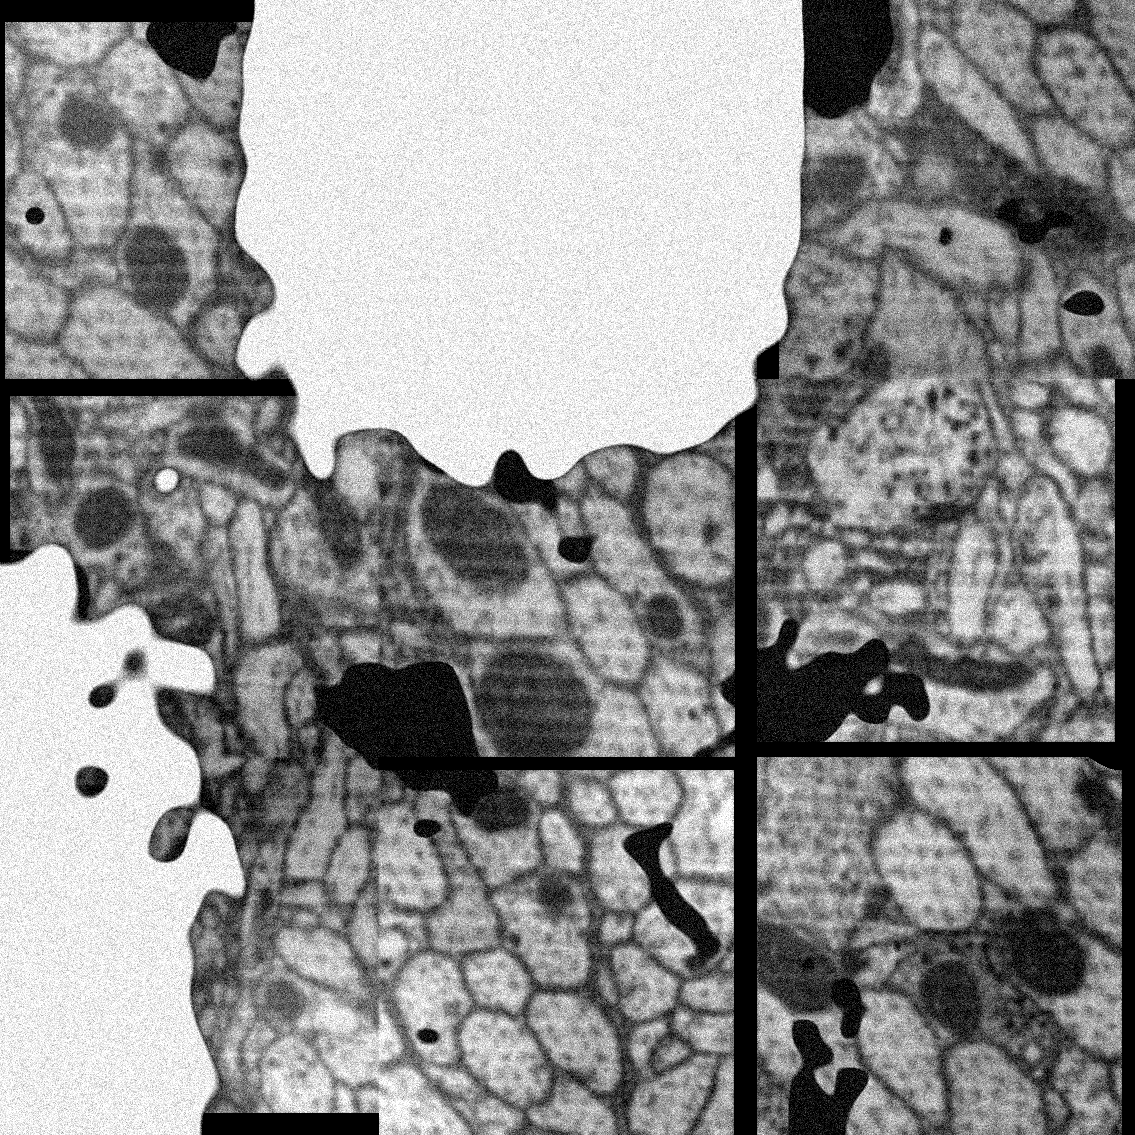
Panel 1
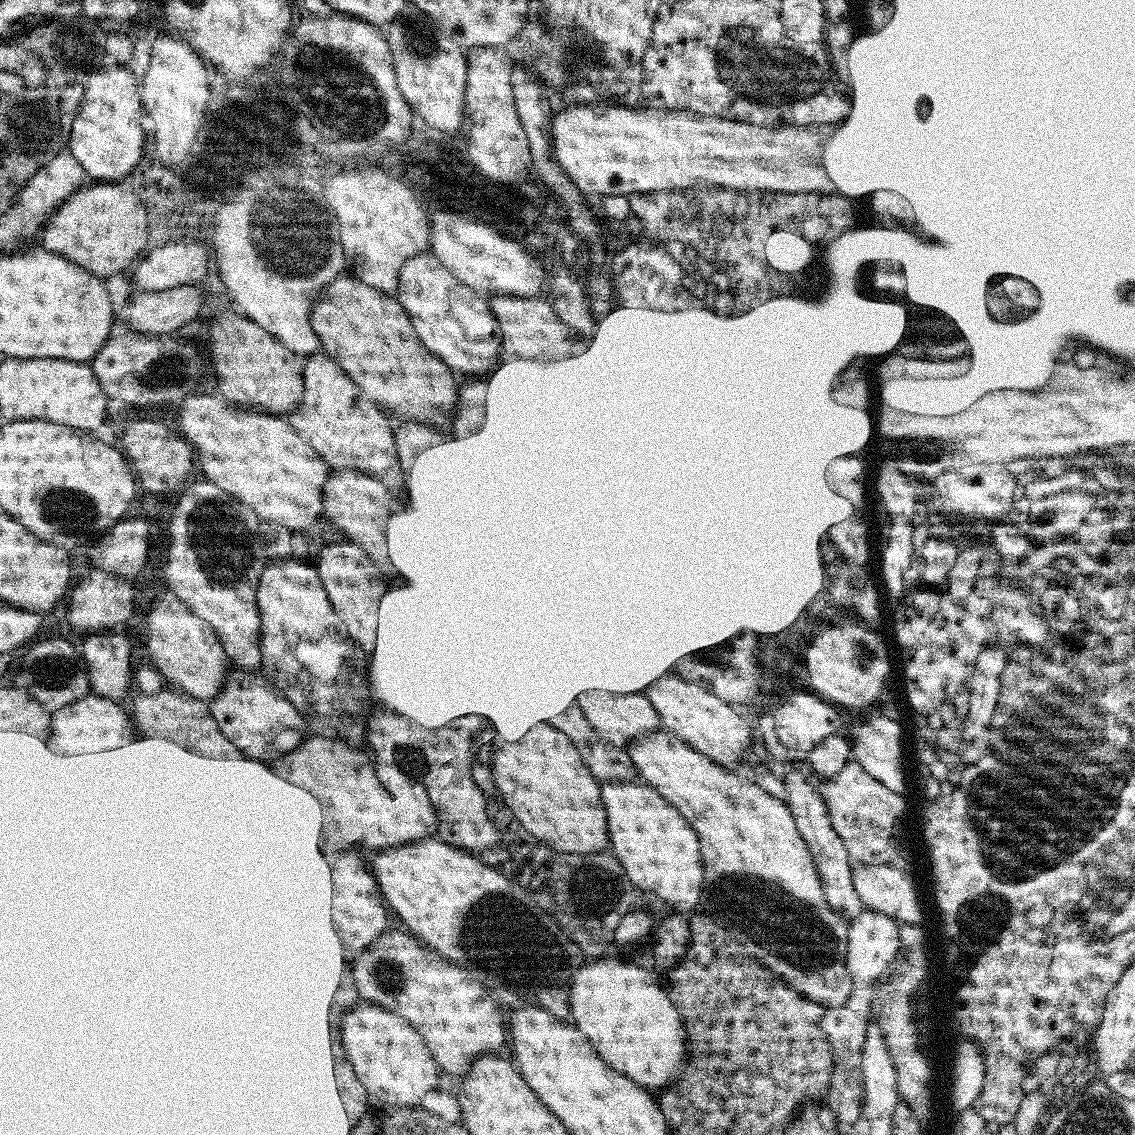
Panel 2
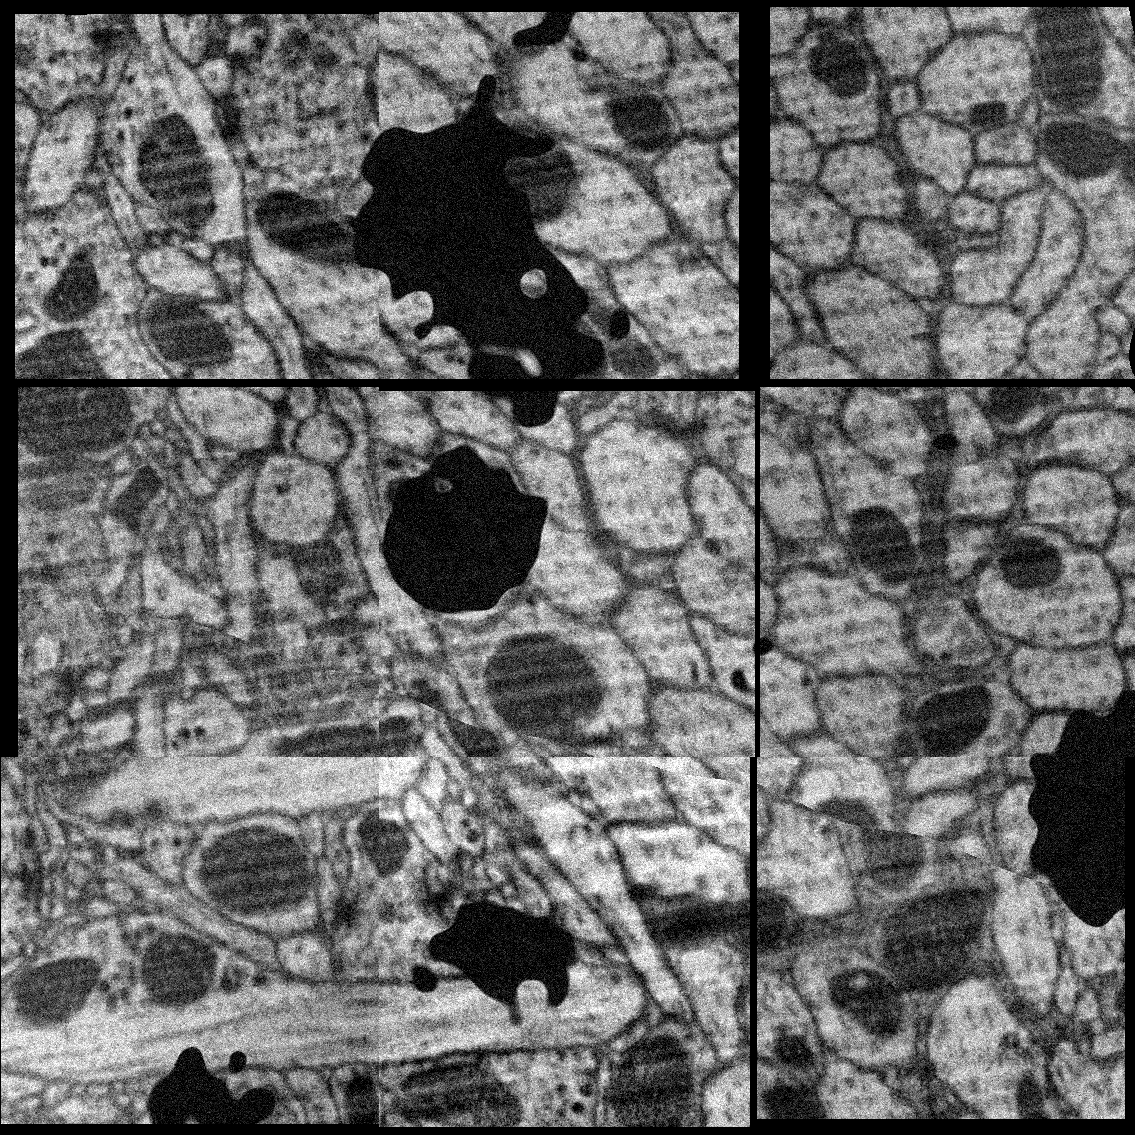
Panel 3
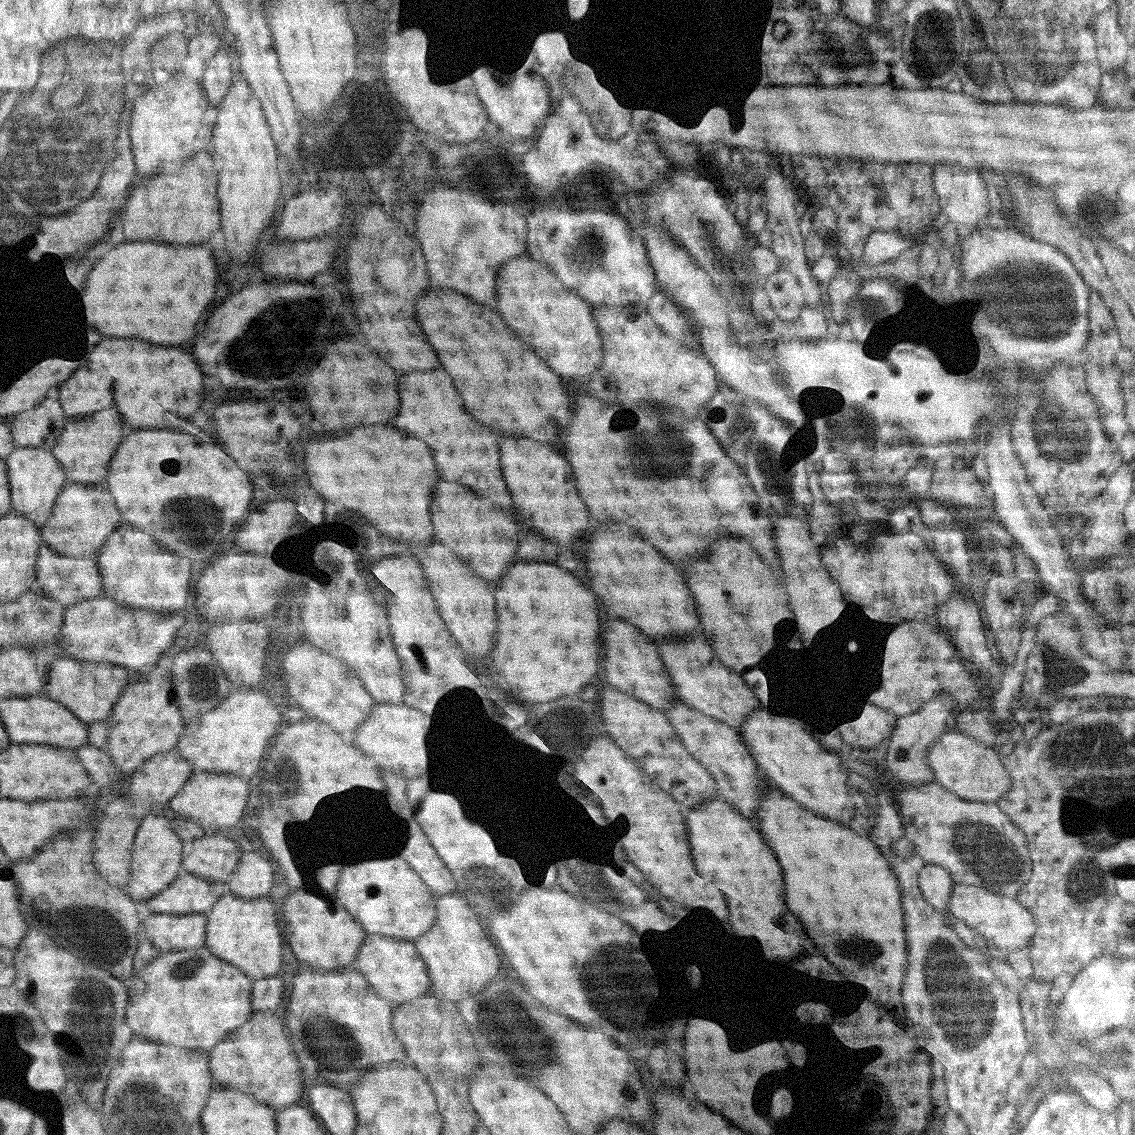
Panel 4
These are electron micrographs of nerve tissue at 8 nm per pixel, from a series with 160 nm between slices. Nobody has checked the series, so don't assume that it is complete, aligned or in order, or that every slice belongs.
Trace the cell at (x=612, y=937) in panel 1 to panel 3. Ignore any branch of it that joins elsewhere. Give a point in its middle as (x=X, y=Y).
(x=902, y=98)

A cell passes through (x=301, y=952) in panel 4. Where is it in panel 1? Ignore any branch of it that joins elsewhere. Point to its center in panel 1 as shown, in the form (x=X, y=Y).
(x=579, y=1039)

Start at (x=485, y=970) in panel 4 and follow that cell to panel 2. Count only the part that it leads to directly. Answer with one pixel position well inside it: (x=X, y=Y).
(x=346, y=910)

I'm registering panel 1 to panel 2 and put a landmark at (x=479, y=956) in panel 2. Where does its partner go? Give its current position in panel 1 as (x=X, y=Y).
(x=1052, y=928)

